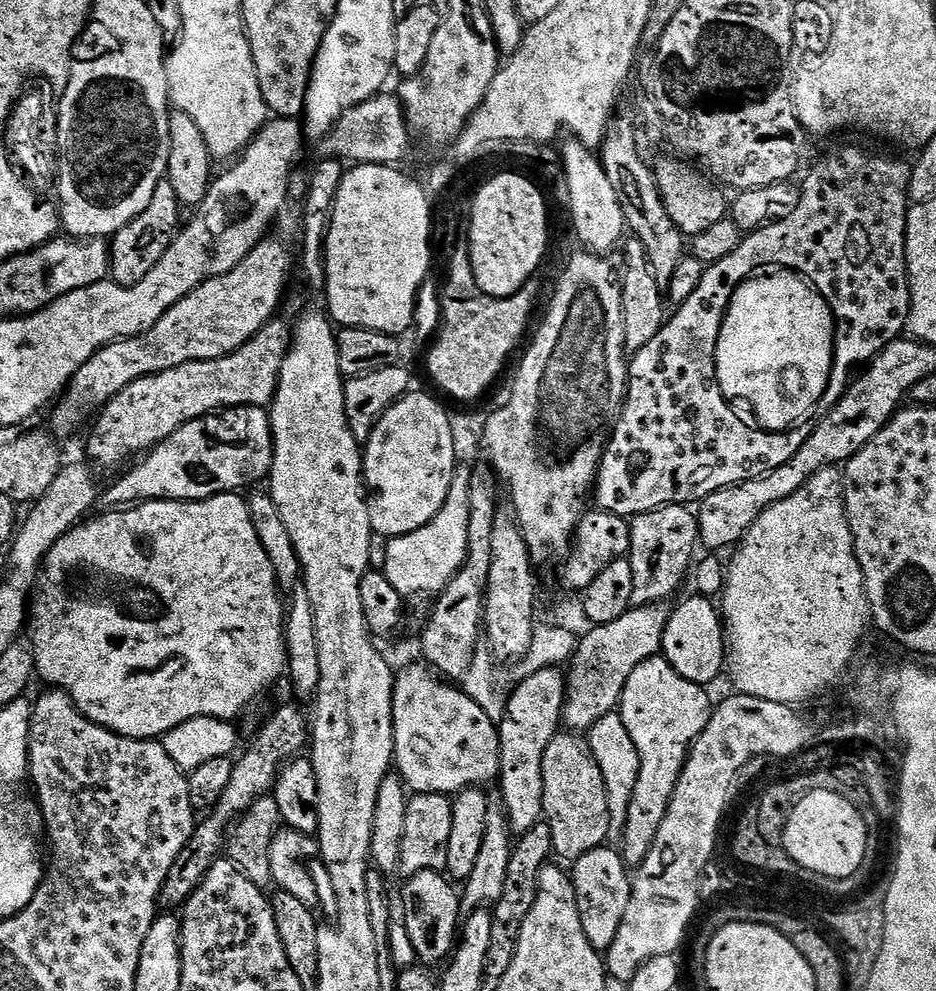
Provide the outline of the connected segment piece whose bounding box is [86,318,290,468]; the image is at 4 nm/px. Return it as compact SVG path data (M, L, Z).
M274 318L254 338L248 339L242 347L230 355L220 359L184 363L182 366L160 371L156 375L136 379L124 387L115 398L108 401L97 415L99 418L95 422L86 444L86 450L91 458L89 461L95 467L112 468L132 454L136 456L156 447L174 430L178 430L181 425L188 421L194 421L198 417L222 412L229 408L267 407L271 403L272 397L276 395L277 378L280 375L281 362L284 361L289 343L289 327L285 326L280 318Z

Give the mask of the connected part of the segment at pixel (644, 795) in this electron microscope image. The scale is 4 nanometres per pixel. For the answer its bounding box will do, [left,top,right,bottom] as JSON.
[618,656,713,869]

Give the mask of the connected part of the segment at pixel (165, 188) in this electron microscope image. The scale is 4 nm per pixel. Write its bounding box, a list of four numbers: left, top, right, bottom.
[110,179,182,288]

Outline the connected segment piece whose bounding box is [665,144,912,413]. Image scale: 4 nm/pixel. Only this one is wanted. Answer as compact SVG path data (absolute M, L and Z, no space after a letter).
M844 144L841 148L832 148L812 169L808 172L808 177L802 183L802 191L800 193L800 200L796 203L796 207L786 216L780 217L778 220L773 220L772 223L764 225L763 228L756 229L755 232L745 235L741 239L740 245L734 250L734 254L726 254L726 258L722 258L717 264L707 265L701 280L696 286L696 290L690 296L679 303L679 308L676 314L672 315L665 321L668 332L672 332L672 336L668 336L668 340L672 340L672 348L676 348L676 356L684 356L684 368L704 368L704 364L708 364L708 356L718 356L720 348L718 347L718 340L720 338L720 331L725 331L726 317L729 315L730 309L726 306L728 296L738 286L740 276L752 273L754 266L760 264L764 260L769 260L774 255L772 244L776 248L781 248L782 259L788 264L793 264L802 274L806 274L806 278L810 278L810 282L818 290L822 290L822 298L826 298L826 302L830 306L832 316L836 320L836 343L832 346L832 369L830 370L830 378L826 390L822 394L818 408L821 413L830 411L836 405L844 393L848 391L850 383L850 375L848 371L851 370L855 364L859 366L867 365L874 359L877 354L883 350L891 340L897 339L905 331L908 322L908 311L912 305L910 298L910 290L908 289L908 263L906 262L906 250L904 249L904 231L908 225L908 210L910 207L910 197L908 194L908 183L912 177L912 169L909 161L895 160L892 156L879 156L876 152L867 152L864 148L859 148L856 144Z

